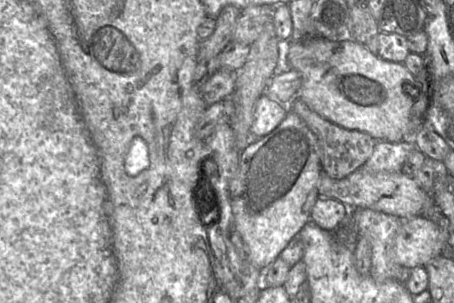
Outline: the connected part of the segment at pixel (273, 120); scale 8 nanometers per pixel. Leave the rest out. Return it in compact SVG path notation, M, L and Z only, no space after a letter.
M263 93L256 101L250 132L257 137L265 136L284 120L288 111L288 104L281 104Z

